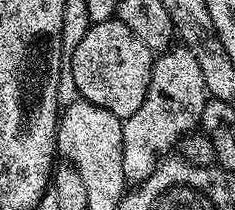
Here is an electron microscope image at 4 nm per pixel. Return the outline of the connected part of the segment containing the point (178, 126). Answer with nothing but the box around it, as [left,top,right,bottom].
[122,45,209,184]

